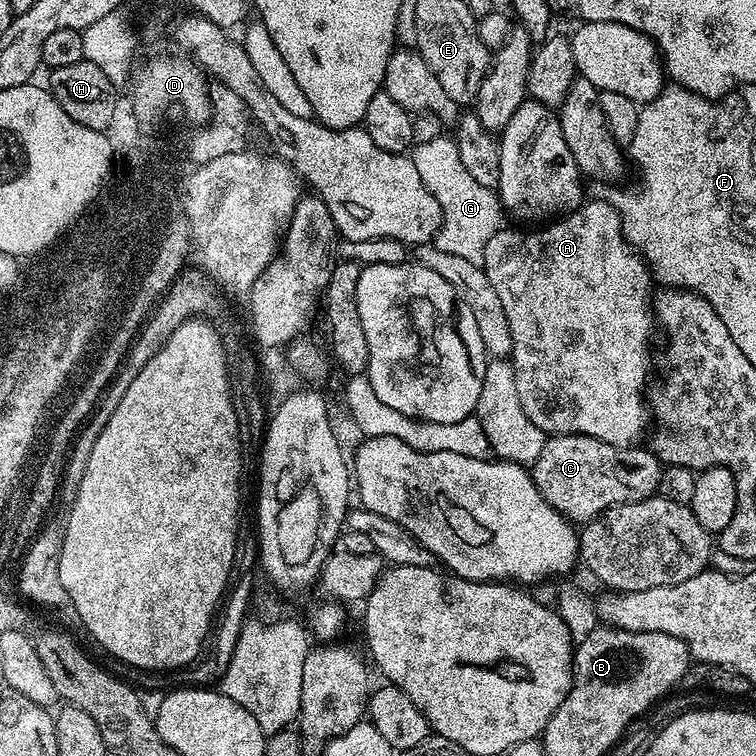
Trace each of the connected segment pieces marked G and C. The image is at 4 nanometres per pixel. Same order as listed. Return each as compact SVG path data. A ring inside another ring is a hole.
M447 136L416 144L410 152L415 170L421 175L423 185L435 196L443 210L443 222L436 236L437 245L466 262L482 266L486 244L502 226L504 218L497 193L482 186L472 172L466 170L458 156L455 141Z
M551 435L547 437L540 456L531 465L530 471L539 493L552 508L574 524L585 524L615 505L642 502L646 497L659 493L662 463L654 452L646 448L642 450L640 446L616 447L588 435Z

